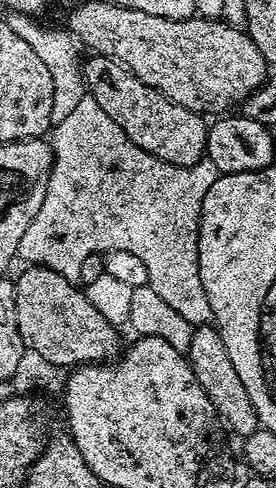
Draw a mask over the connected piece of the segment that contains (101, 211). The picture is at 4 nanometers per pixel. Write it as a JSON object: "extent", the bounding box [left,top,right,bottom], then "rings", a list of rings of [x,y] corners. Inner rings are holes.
{"extent":[18,94,221,326],"rings":[[[83,94],[83,97],[64,114],[63,121],[58,124],[59,121],[54,125],[49,136],[51,152],[55,156],[55,161],[49,174],[49,186],[45,190],[45,202],[41,202],[41,210],[37,210],[33,222],[29,222],[29,226],[25,229],[25,235],[22,236],[19,243],[18,259],[20,261],[27,260],[23,262],[31,266],[53,270],[57,274],[61,274],[66,280],[75,282],[79,279],[81,262],[85,262],[85,258],[96,254],[106,254],[113,250],[126,250],[127,253],[141,258],[141,263],[145,265],[147,271],[148,285],[157,292],[157,296],[166,305],[177,310],[181,317],[187,319],[192,326],[211,324],[211,307],[209,306],[209,298],[205,298],[205,286],[201,286],[201,270],[199,269],[199,219],[201,218],[201,206],[205,202],[205,194],[209,194],[209,186],[213,186],[213,182],[217,182],[217,178],[221,175],[217,166],[213,166],[213,162],[204,158],[193,166],[182,168],[181,166],[173,166],[145,150],[141,150],[127,137],[125,130],[121,130],[121,126],[117,126],[117,122],[113,122],[113,118],[109,118],[109,114],[105,114],[105,110],[101,110],[101,106],[97,106],[97,102],[90,94]]]}

